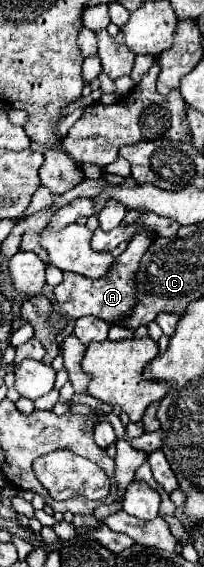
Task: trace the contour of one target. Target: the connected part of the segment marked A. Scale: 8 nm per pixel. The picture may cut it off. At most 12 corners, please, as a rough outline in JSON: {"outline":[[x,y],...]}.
{"outline":[[139,231],[101,279],[63,273],[61,311],[119,323],[137,303]]}

